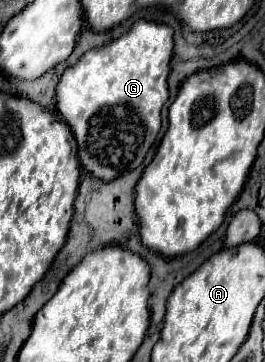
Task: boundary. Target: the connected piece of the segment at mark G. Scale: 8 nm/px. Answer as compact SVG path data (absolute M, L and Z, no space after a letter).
M136 21L128 33L116 41L88 51L82 59L64 71L56 85L56 111L70 125L78 143L82 167L96 179L112 181L122 173L134 171L142 161L162 127L162 107L168 101L168 75L172 59L172 29L164 23Z

